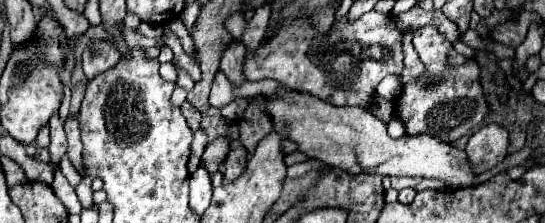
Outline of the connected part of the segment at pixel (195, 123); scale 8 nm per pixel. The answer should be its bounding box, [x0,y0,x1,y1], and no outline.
[180,101,202,131]

